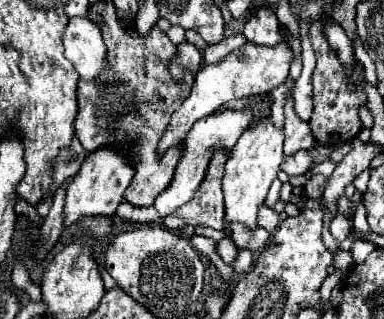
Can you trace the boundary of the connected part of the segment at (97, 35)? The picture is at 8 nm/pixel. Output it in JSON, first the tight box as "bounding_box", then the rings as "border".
{"bounding_box":[63,18,105,80],"border":[[[71,18],[63,34],[63,44],[69,46],[65,50],[65,58],[75,66],[83,80],[93,80],[97,74],[101,74],[101,70],[105,70],[105,44],[99,28],[89,18]]]}

